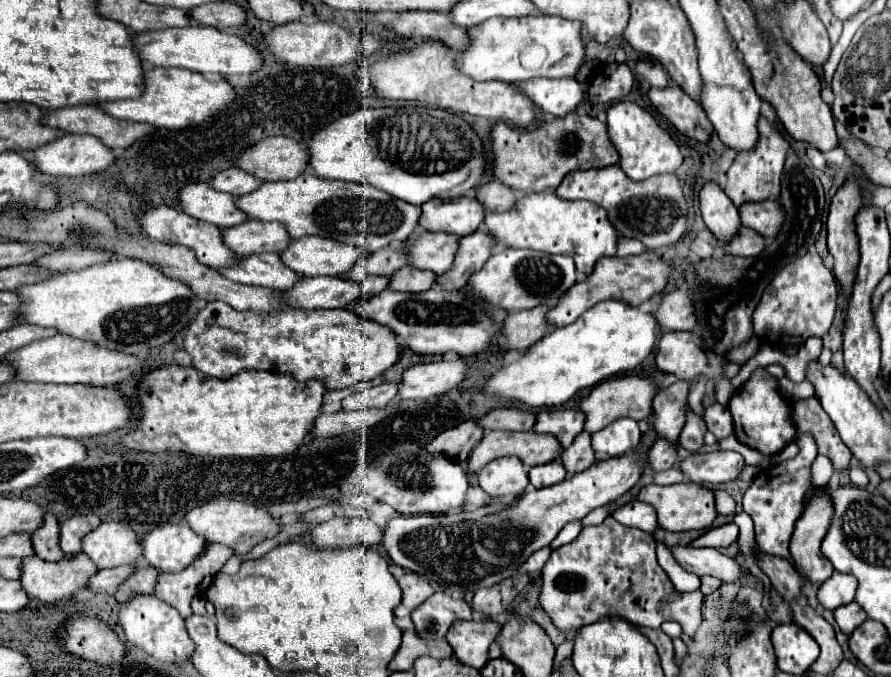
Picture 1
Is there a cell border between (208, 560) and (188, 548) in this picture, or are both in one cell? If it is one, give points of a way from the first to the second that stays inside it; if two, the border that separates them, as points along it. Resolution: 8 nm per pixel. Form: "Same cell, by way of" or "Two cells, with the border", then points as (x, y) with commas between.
Two cells, with the border (159, 572), (182, 572), (184, 568), (187, 568), (190, 564), (192, 564), (192, 562), (206, 549), (207, 543)

